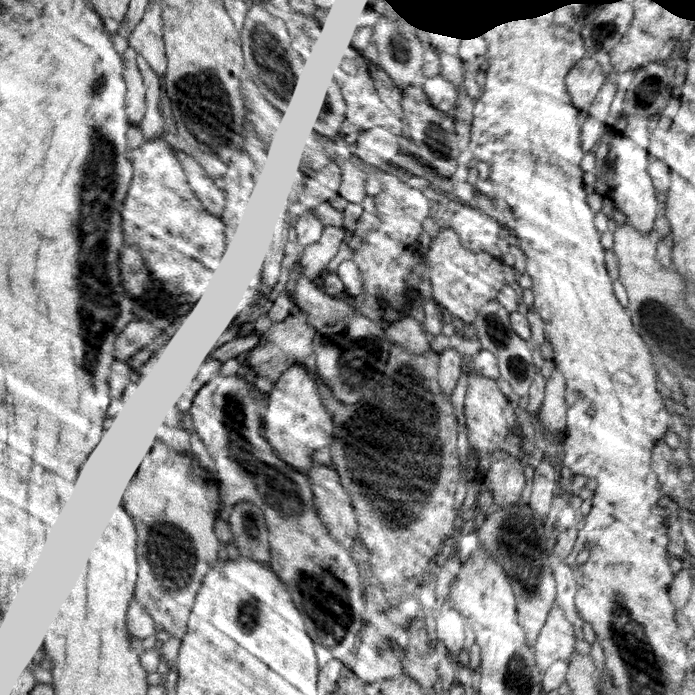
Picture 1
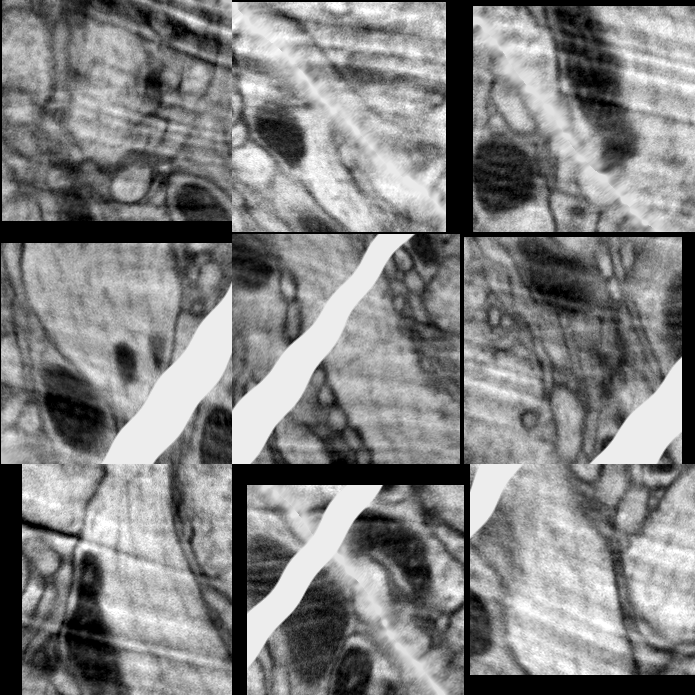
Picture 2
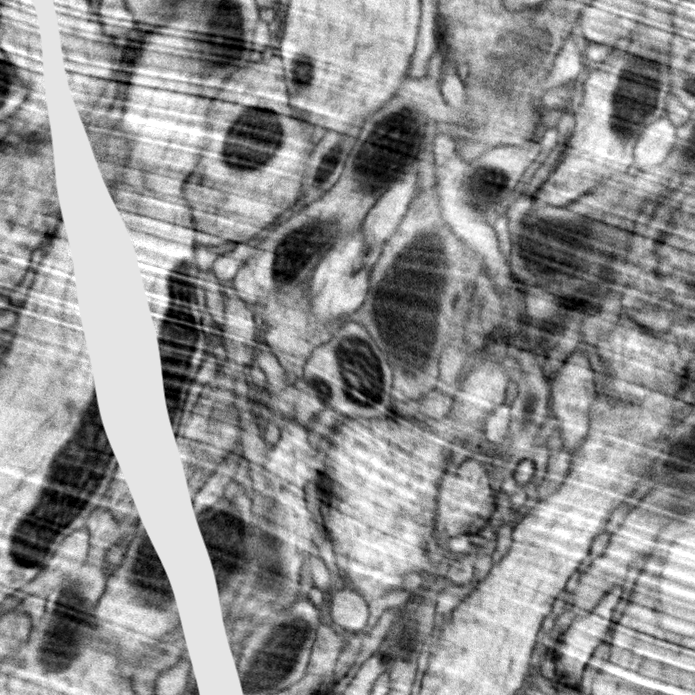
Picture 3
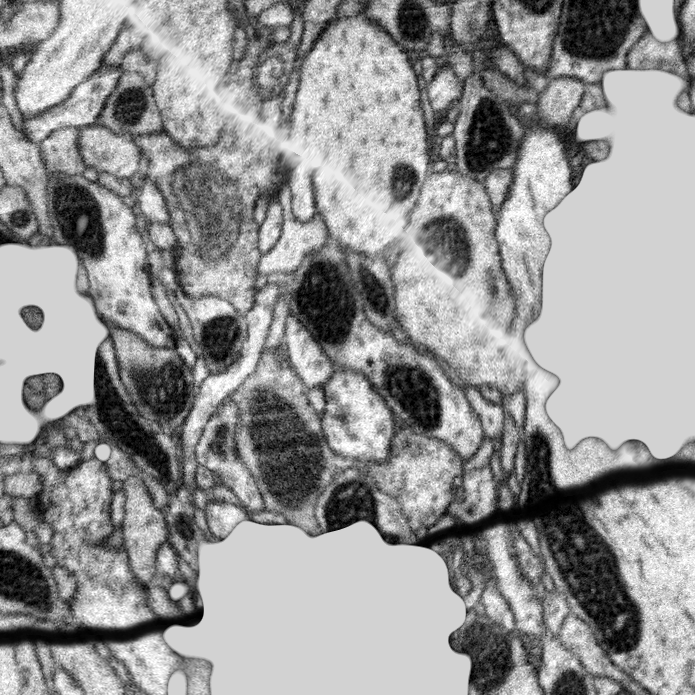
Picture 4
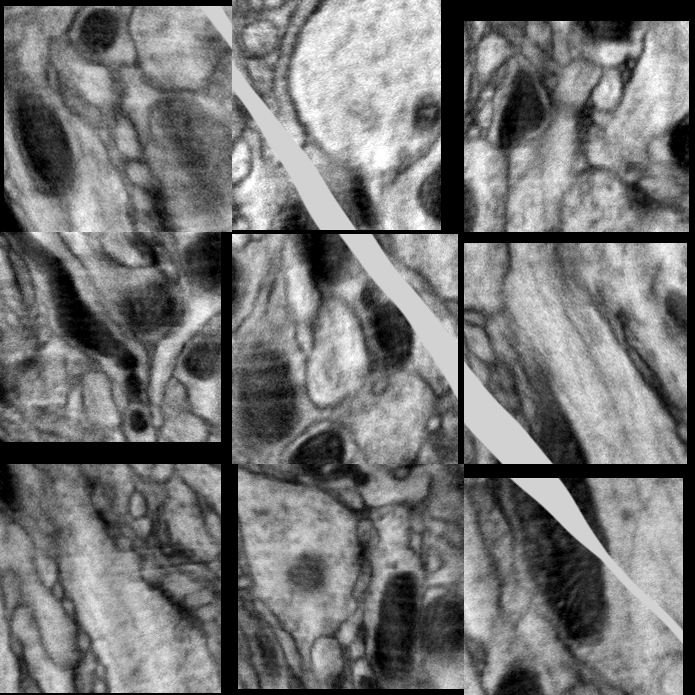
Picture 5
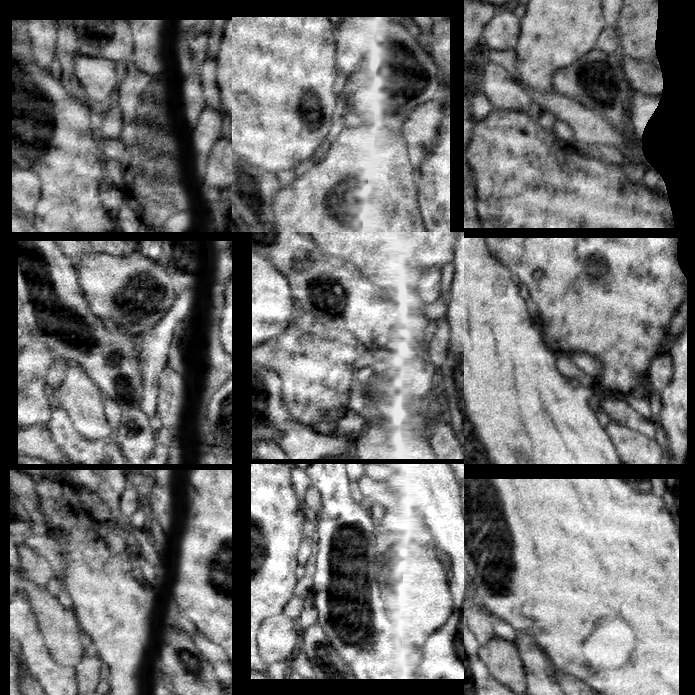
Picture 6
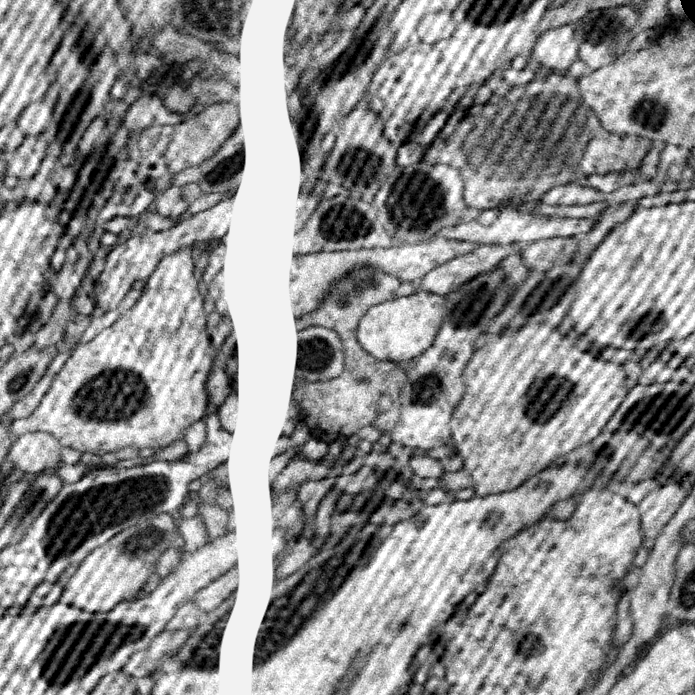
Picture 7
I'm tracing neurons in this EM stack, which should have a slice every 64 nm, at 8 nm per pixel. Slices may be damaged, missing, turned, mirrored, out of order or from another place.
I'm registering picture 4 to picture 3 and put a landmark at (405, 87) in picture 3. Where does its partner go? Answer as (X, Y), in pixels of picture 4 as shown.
(313, 227)

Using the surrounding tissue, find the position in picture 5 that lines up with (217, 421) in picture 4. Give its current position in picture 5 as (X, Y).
(200, 339)

